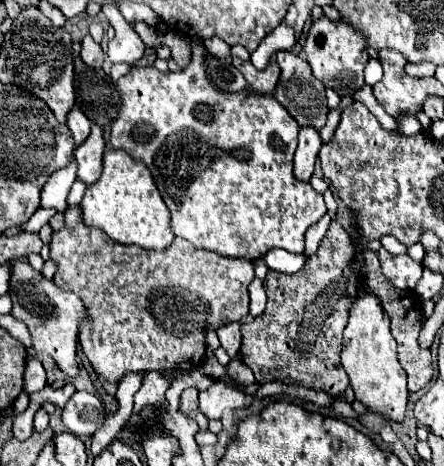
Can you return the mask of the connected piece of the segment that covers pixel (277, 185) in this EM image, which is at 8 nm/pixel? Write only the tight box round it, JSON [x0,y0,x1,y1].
[111,39,327,259]

